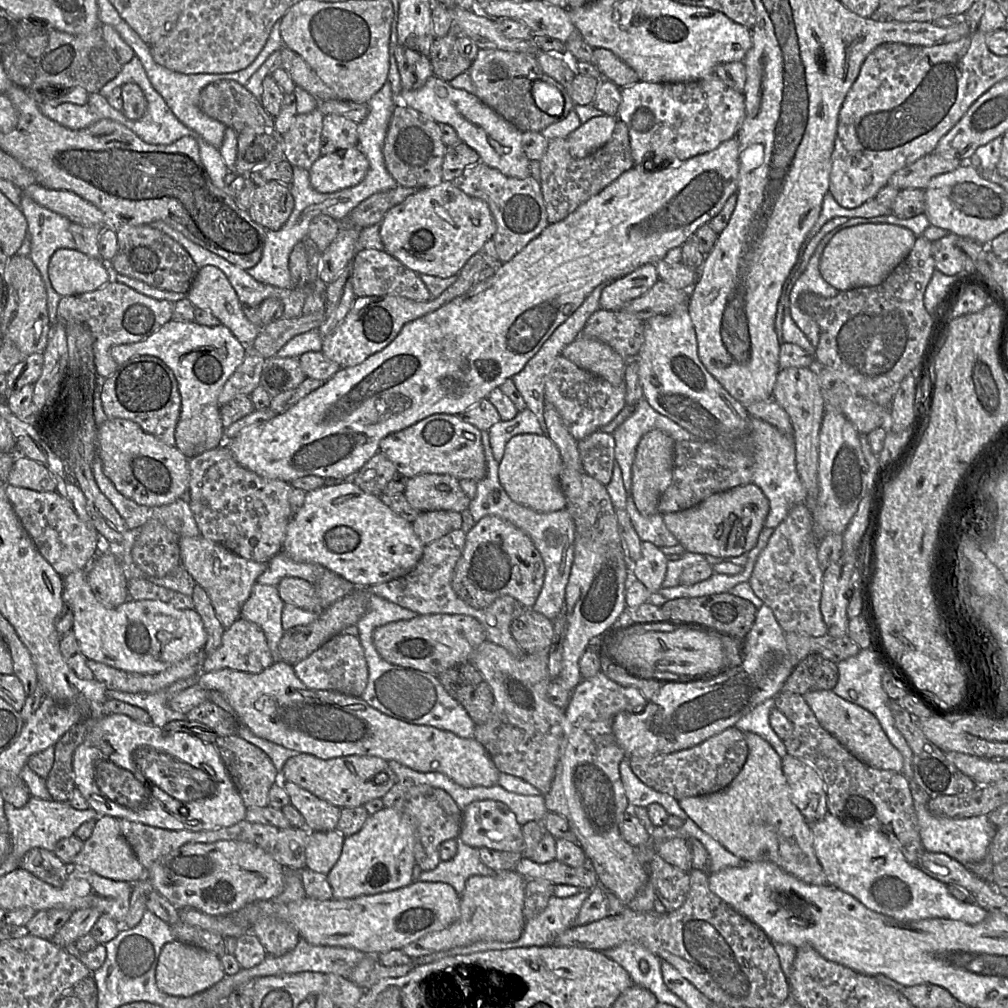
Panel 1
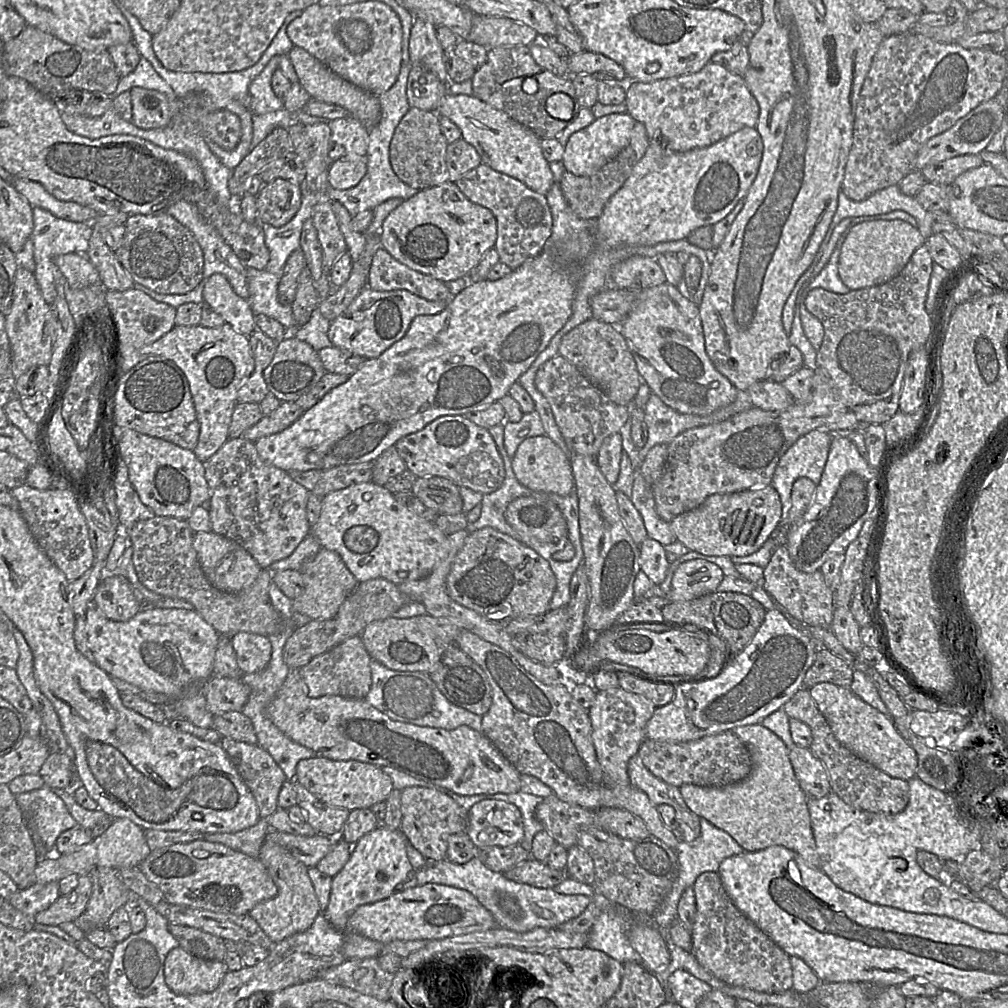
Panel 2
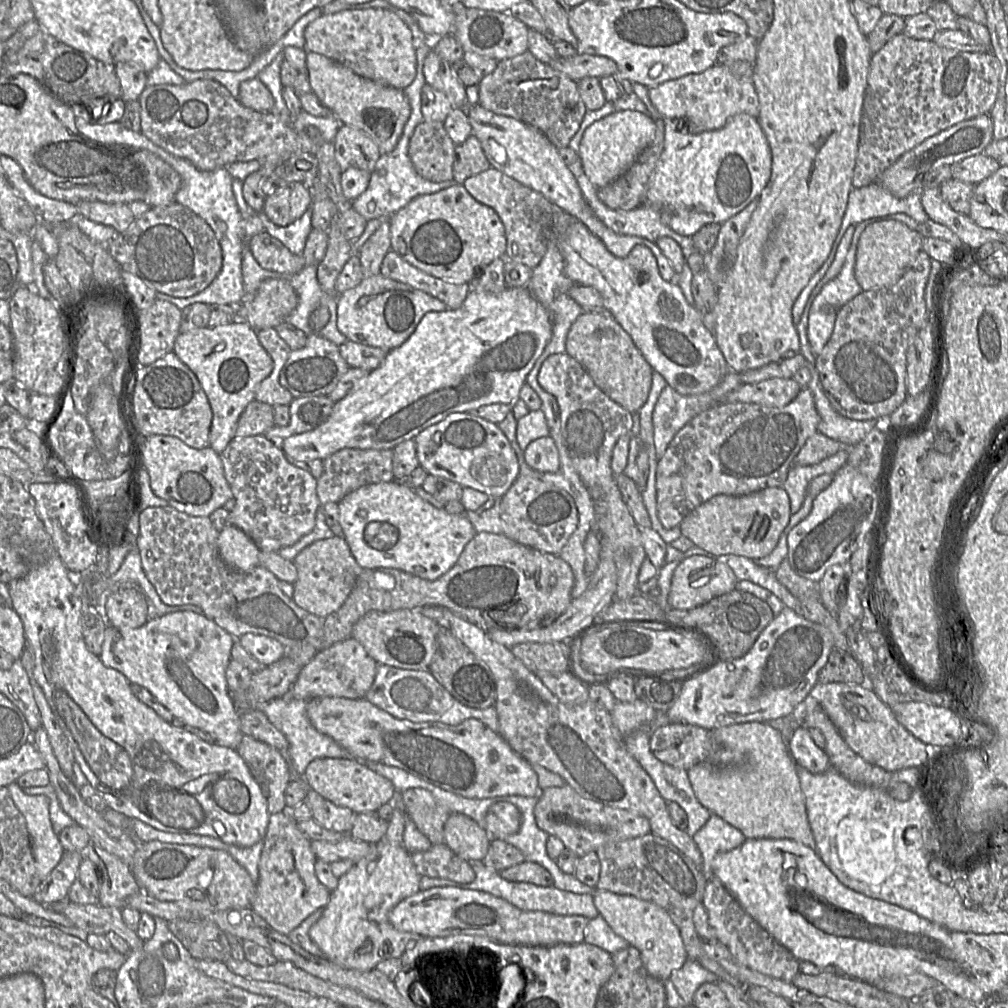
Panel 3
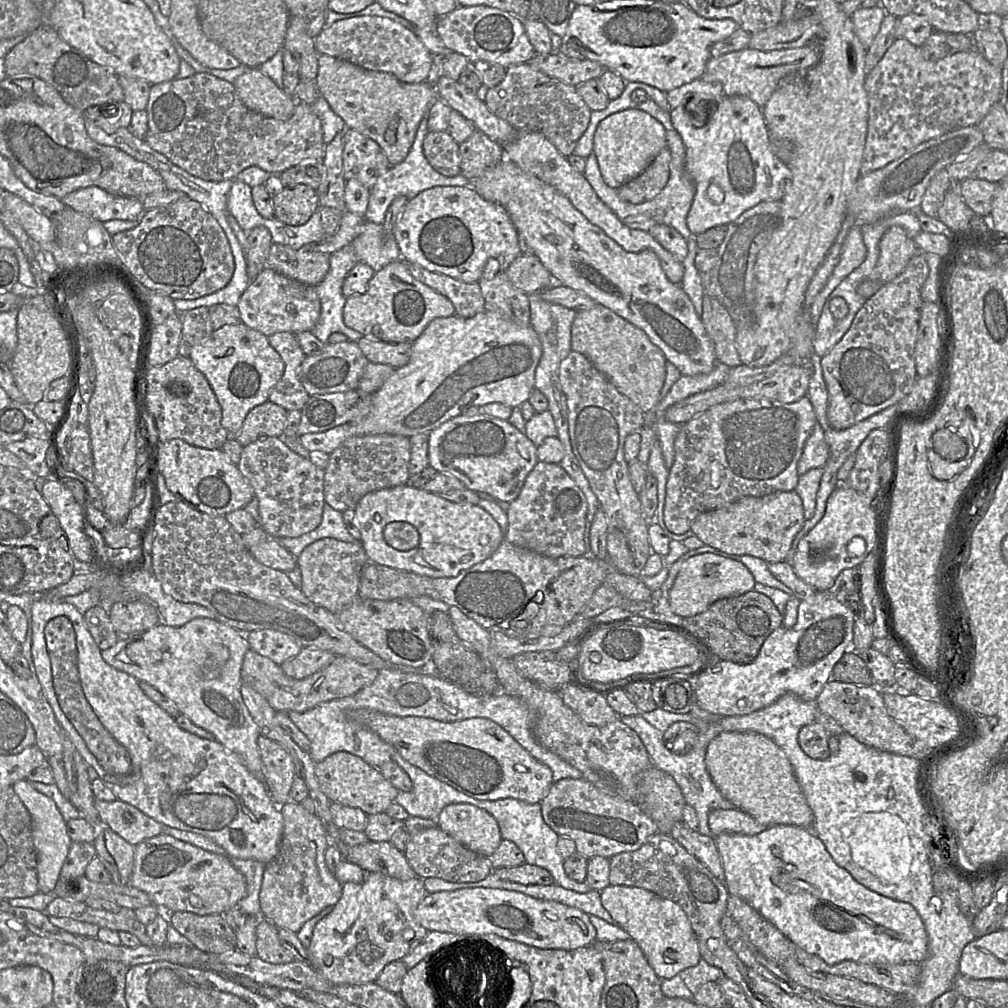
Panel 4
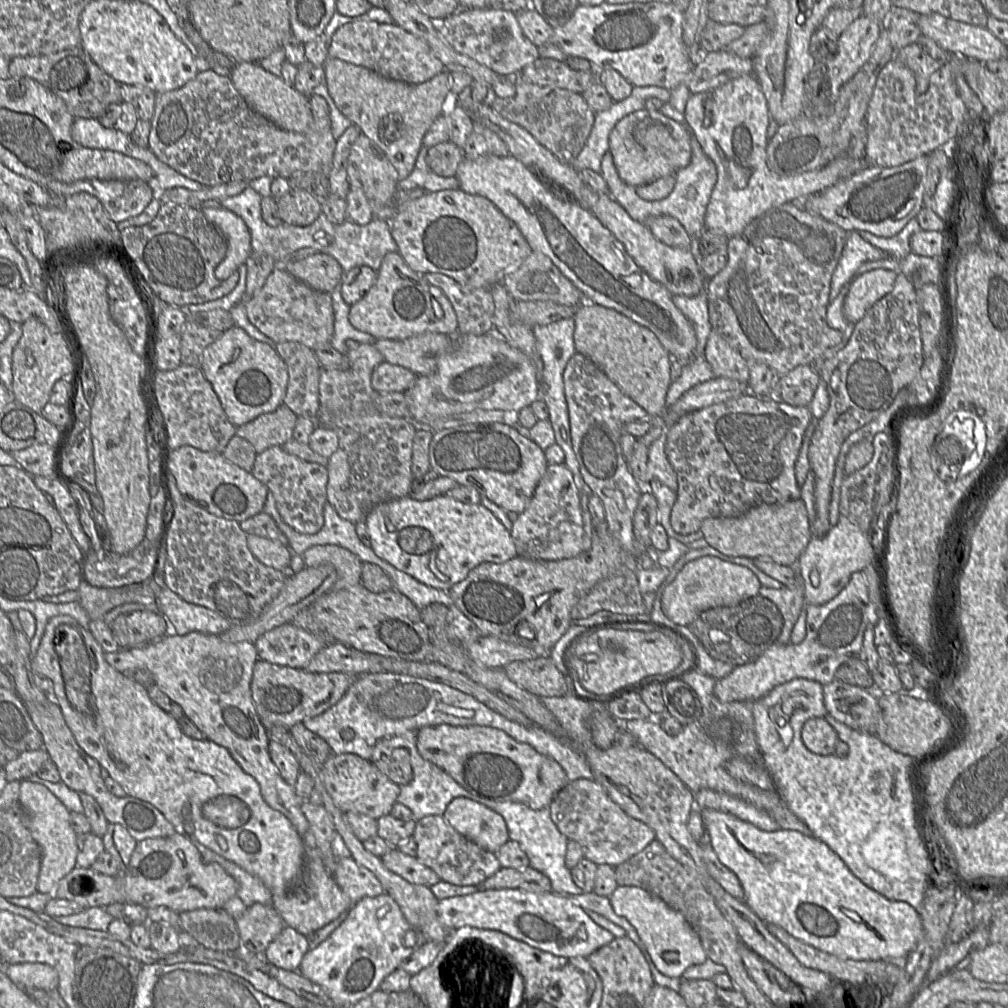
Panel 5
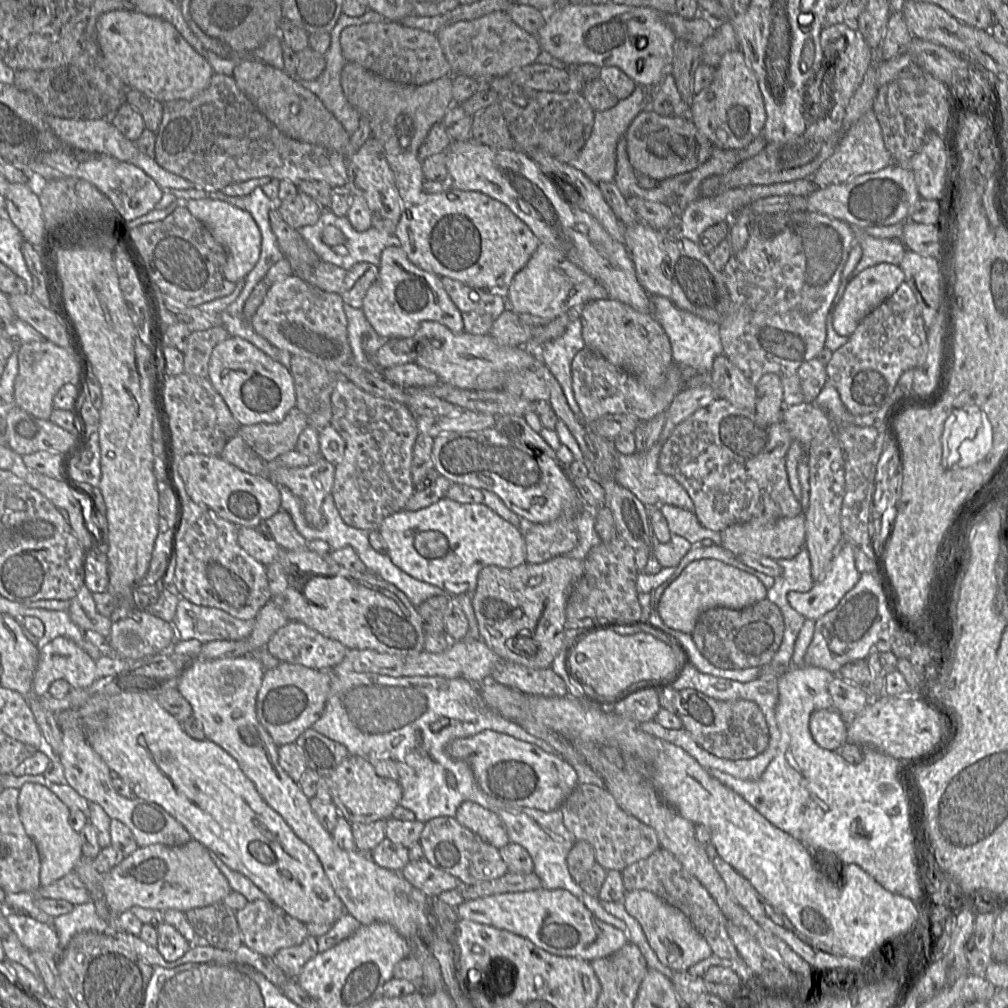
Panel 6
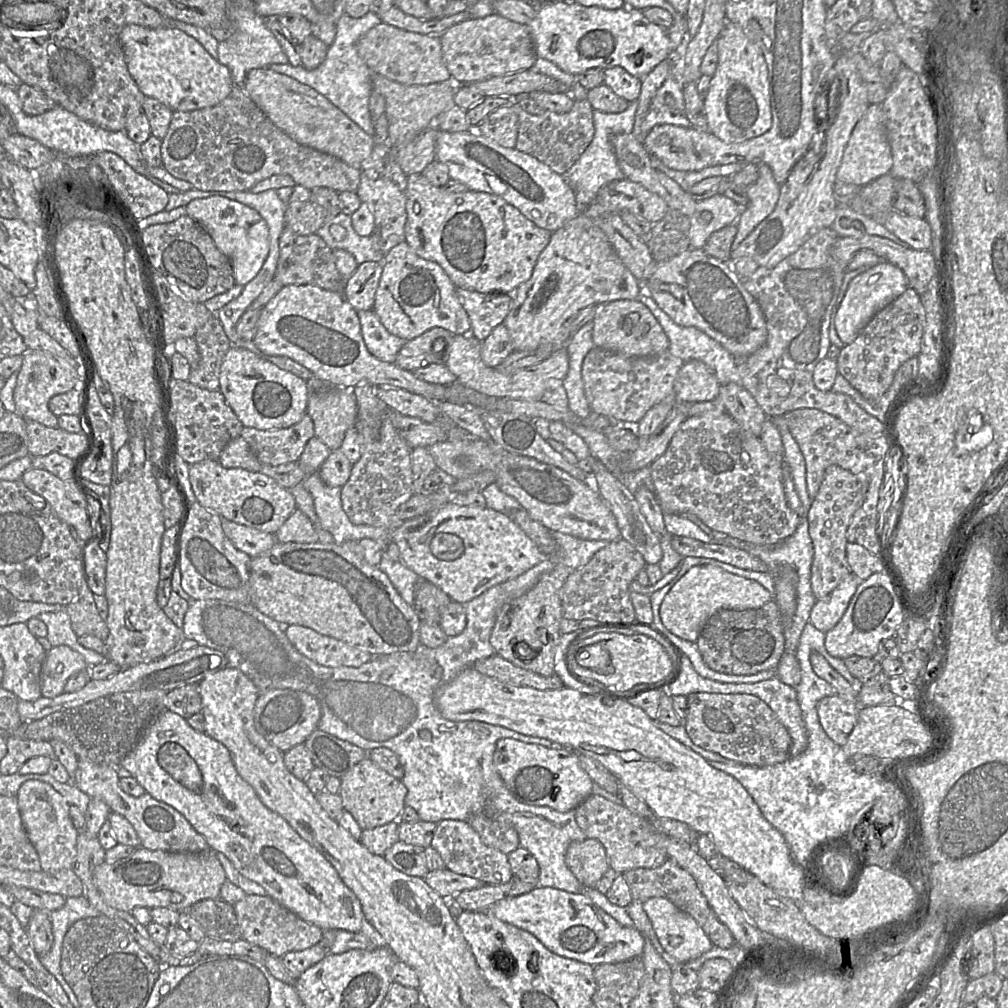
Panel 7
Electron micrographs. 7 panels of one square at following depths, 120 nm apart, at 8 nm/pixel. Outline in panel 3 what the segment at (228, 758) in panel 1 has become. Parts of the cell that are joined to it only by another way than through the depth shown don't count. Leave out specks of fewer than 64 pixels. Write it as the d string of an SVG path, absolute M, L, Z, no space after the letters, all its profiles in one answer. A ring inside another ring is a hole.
M245 735L236 751L260 786L270 815L287 811L285 790L295 777L287 761L287 754Z

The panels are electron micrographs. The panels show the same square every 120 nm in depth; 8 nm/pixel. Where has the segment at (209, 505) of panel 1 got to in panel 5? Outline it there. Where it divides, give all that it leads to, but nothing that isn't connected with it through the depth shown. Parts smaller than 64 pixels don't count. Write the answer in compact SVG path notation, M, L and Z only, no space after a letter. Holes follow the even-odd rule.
M273 446L256 455L251 474L263 483L275 500L282 520L295 531L315 534L324 524L324 505L327 502L328 472L326 467L287 453Z

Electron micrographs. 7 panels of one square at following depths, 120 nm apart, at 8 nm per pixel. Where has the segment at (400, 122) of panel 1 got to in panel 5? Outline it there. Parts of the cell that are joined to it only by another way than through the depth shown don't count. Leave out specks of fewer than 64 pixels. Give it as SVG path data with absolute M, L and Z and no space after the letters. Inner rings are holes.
M449 140L428 148L426 162L435 174L453 177L463 158L462 149Z

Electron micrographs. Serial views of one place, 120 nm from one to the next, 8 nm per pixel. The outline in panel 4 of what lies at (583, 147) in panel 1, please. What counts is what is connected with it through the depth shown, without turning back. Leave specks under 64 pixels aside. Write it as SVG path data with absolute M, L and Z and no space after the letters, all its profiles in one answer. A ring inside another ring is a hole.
M628 108L600 121L594 133L592 153L596 155L604 182L618 189L639 176L666 147L664 126L647 112Z

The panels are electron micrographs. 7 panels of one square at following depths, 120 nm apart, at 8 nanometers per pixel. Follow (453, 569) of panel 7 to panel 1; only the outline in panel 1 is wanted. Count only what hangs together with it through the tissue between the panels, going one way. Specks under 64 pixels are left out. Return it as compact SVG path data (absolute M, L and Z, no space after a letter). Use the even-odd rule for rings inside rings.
M351 479L326 483L306 493L304 504L287 526L282 552L296 562L319 564L357 587L370 587L404 576L413 570L422 557L424 546L411 522L393 512L379 496L364 492Z

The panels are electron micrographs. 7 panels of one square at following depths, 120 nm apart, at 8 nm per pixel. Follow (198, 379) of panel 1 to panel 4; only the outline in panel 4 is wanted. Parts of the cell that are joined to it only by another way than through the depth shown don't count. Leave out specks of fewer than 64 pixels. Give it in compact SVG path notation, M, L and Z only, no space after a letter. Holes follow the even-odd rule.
M242 322L224 325L214 330L206 339L193 346L190 360L208 381L221 407L221 426L227 431L228 439L235 439L248 412L257 405L268 401L271 389L278 383L284 372L280 355L269 344L267 336L249 328Z

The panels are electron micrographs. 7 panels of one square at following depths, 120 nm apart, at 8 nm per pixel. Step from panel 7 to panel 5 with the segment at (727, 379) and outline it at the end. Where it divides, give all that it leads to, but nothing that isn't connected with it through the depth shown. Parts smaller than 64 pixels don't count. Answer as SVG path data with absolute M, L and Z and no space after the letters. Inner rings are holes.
M704 288L696 296L672 295L675 306L692 324L696 338L696 355L703 355L706 342L712 330L707 309L707 291Z

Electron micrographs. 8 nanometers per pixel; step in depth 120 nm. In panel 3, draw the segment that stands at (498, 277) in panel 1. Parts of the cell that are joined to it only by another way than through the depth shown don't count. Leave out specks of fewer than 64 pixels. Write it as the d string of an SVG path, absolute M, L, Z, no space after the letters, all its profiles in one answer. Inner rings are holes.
M740 113L724 127L699 134L688 133L679 120L664 122L664 146L650 176L644 205L662 210L663 221L676 233L692 237L706 224L724 223L766 187L772 154L758 118ZM474 287L469 291L461 307L457 309L447 309L446 311L431 311L426 313L418 323L414 332L409 338L397 348L387 352L383 362L367 375L358 381L348 394L335 402L330 417L317 428L301 434L292 435L280 441L279 446L288 459L297 461L311 461L314 459L324 460L333 453L344 448L355 449L393 449L396 445L409 439L414 439L425 428L434 425L448 415L455 412L469 412L480 406L503 403L511 405L520 399L519 392L526 383L526 377L533 368L536 360L543 352L552 336L552 318L549 312L532 296L528 287L507 287L500 293L490 293L479 287Z

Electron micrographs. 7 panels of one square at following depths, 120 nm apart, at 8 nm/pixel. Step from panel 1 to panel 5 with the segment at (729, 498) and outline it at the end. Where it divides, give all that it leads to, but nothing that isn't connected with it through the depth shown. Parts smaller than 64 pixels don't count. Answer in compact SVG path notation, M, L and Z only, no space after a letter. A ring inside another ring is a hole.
M801 499L761 504L736 517L707 518L699 531L709 546L727 556L771 559L793 567L812 538L811 524Z

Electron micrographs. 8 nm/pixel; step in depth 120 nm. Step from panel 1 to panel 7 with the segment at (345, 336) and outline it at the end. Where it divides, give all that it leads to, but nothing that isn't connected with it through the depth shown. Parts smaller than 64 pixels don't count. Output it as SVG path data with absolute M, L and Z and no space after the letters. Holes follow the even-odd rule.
M402 242L383 258L382 274L372 309L386 330L406 341L441 327L452 334L469 334L471 323L456 294L456 286L436 263L420 258Z

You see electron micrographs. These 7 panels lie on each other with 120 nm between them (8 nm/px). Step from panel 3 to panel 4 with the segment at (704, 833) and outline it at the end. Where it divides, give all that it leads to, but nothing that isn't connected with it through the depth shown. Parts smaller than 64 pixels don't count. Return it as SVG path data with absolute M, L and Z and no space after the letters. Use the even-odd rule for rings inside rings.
M714 809L709 813L708 819L714 837L723 833L756 835L769 827L740 809Z

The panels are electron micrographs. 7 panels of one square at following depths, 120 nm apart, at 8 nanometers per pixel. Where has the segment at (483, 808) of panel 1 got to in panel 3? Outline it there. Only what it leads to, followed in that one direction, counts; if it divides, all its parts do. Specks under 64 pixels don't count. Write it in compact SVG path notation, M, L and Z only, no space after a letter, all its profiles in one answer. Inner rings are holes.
M497 802L486 813L484 829L491 840L505 841L505 837L516 833L520 826L521 813L509 802Z

